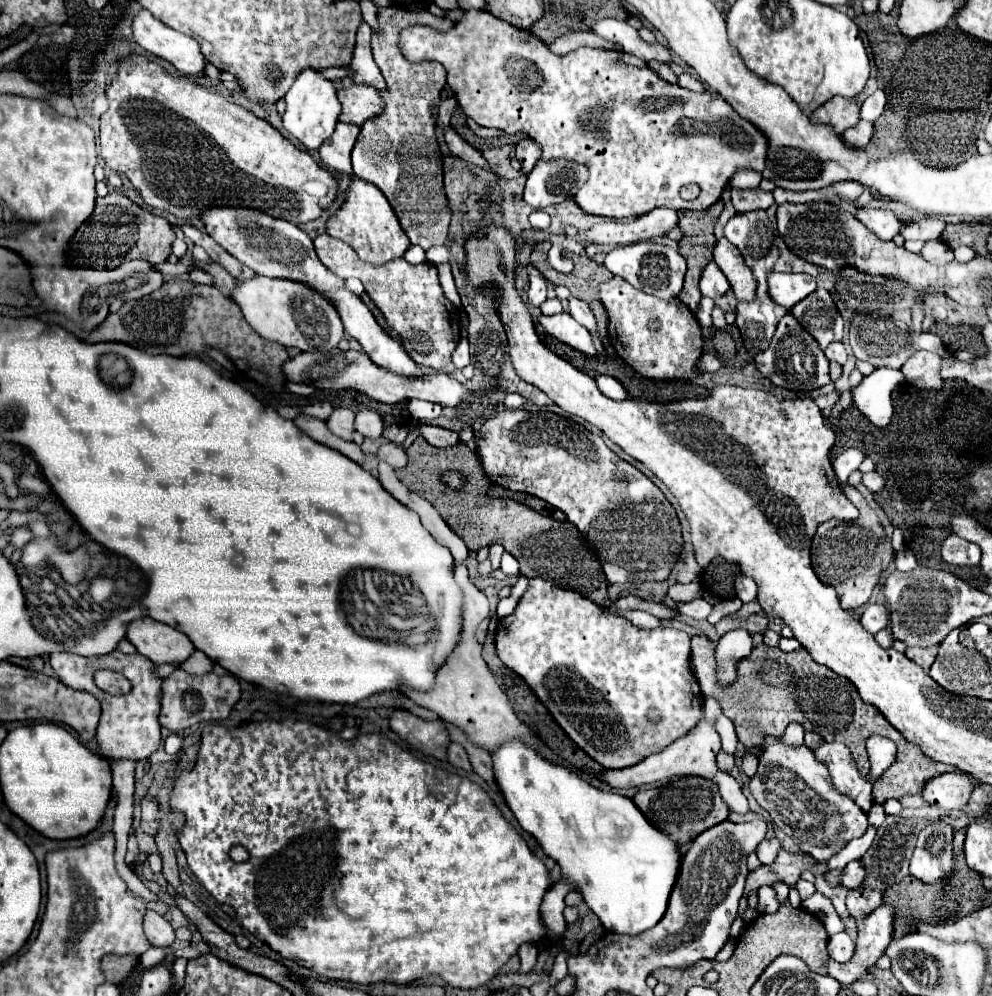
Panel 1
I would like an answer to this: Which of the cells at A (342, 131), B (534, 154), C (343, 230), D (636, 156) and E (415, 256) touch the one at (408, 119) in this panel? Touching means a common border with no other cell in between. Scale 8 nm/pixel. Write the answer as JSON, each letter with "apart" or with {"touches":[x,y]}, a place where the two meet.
{"A":{"touches":[352,150]},"B":"apart","C":{"touches":[388,203]},"D":{"touches":[424,61]},"E":{"touches":[420,246]}}

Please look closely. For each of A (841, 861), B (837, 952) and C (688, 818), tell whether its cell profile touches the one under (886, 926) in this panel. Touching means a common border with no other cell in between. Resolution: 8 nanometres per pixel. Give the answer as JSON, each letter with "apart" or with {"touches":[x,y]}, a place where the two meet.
{"A":"apart","B":{"touches":[845,961]},"C":"apart"}

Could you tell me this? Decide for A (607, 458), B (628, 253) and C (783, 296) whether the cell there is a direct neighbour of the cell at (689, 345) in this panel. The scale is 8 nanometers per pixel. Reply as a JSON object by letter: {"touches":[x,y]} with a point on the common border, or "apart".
{"A":"apart","B":{"touches":[644,291]},"C":"apart"}

